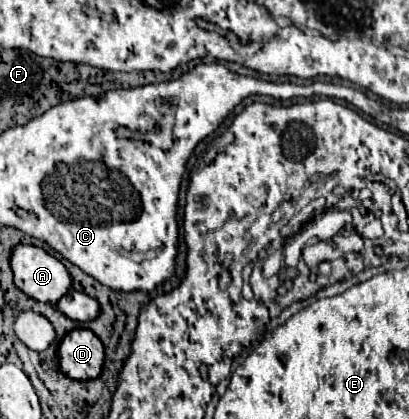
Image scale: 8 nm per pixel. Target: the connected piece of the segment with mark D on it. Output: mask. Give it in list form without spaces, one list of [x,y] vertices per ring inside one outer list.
[[[87,328],[71,330],[59,344],[59,364],[73,380],[93,380],[105,362],[103,342]]]

